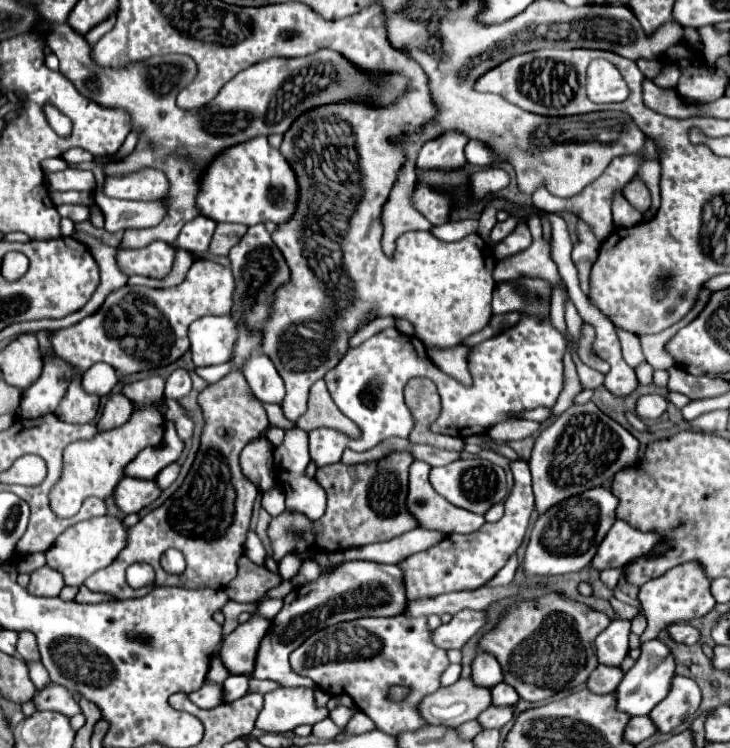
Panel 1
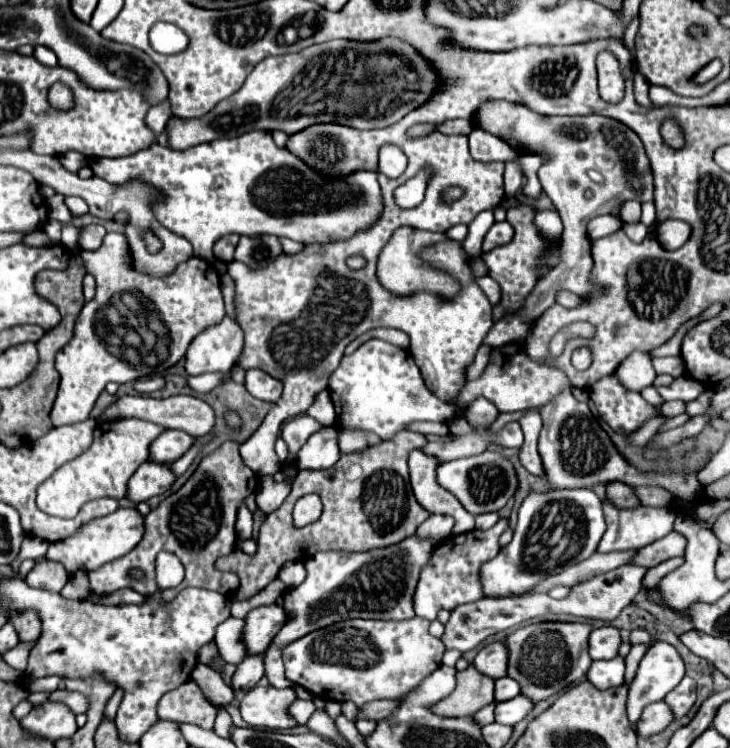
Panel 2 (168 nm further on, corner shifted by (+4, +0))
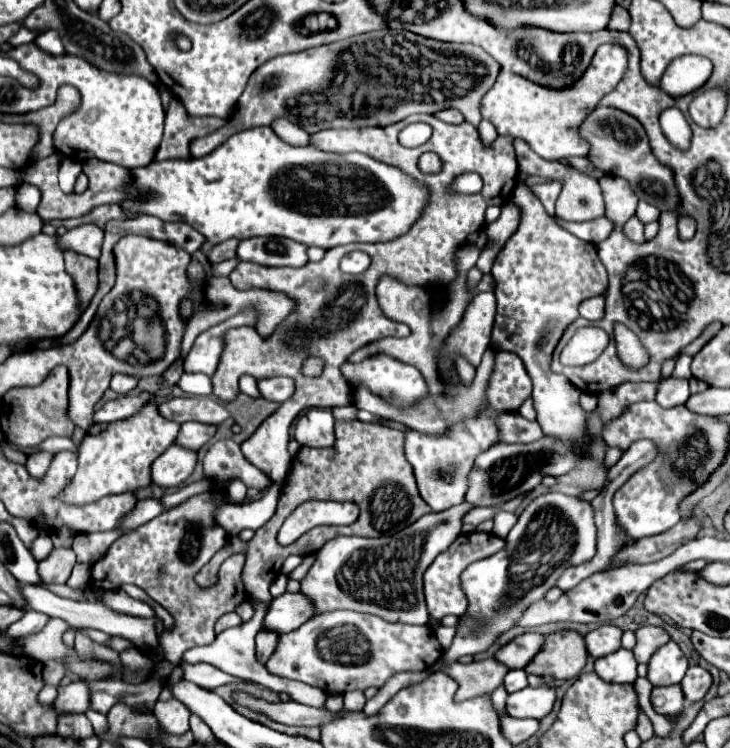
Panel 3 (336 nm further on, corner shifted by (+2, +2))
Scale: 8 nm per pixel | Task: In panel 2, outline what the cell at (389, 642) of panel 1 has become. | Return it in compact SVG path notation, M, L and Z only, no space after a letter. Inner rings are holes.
M343 620L295 640L283 650L287 678L323 700L351 700L357 708L373 700L401 700L441 666L445 646L429 634L429 620Z

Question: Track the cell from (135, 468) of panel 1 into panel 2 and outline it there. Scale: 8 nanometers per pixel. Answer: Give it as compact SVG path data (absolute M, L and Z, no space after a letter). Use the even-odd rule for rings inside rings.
M165 430L157 440L149 446L149 458L153 462L171 464L181 458L193 444L193 438L181 430Z

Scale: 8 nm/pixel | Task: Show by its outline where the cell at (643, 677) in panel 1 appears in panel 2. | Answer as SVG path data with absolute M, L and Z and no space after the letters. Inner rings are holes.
M653 642L649 646L649 650L645 652L645 656L639 662L639 668L635 672L635 678L627 684L629 694L627 694L627 714L629 714L629 722L635 724L643 712L645 706L663 700L685 676L685 666L681 656L677 654L677 650L667 644L667 642Z

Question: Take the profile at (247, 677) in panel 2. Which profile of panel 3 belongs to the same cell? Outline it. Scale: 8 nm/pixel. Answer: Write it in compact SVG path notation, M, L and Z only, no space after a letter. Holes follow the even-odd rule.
M261 628L259 634L255 636L257 640L257 658L259 662L267 662L271 658L271 654L275 652L275 646L279 642L279 634L275 634L273 630L267 630L267 628Z

